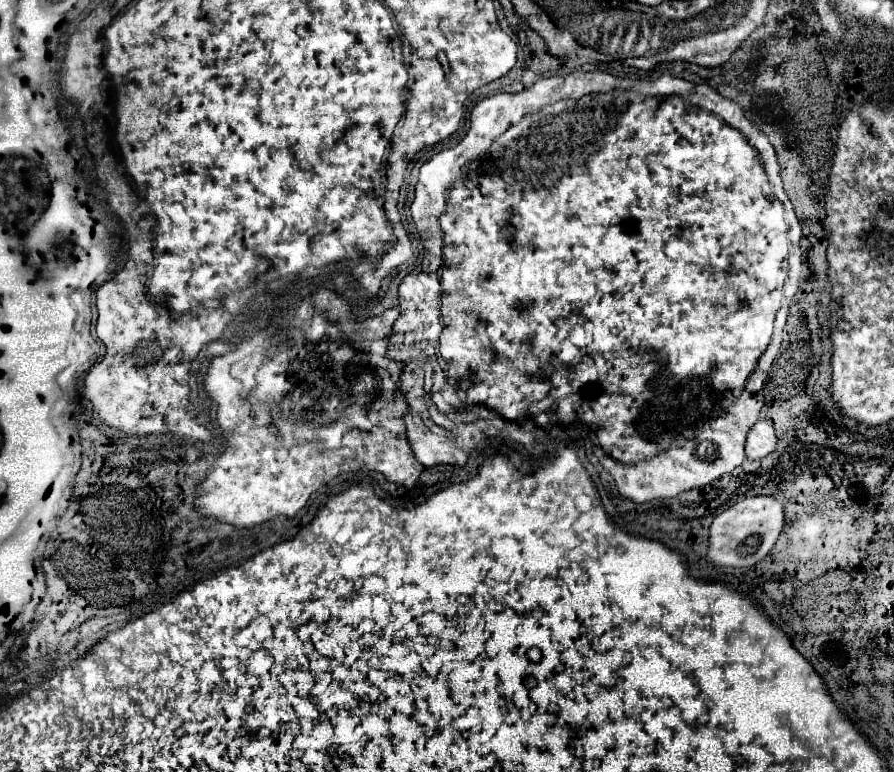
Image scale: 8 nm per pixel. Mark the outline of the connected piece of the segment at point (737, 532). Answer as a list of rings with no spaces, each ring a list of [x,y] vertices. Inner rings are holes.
[[[746,497],[714,518],[706,557],[720,567],[752,567],[770,553],[782,527],[784,509],[774,497]]]

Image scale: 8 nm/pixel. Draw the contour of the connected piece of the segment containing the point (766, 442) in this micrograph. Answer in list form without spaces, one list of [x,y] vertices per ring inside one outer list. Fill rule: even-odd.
[[[758,421],[746,439],[746,457],[748,459],[762,459],[776,449],[776,433],[770,421]]]

